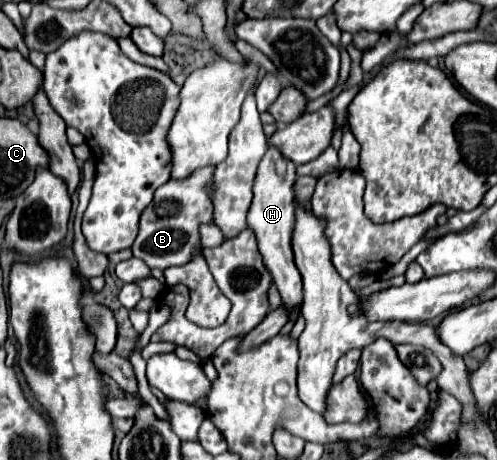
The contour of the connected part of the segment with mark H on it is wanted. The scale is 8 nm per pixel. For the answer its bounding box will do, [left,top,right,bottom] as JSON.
[247,148,303,308]

